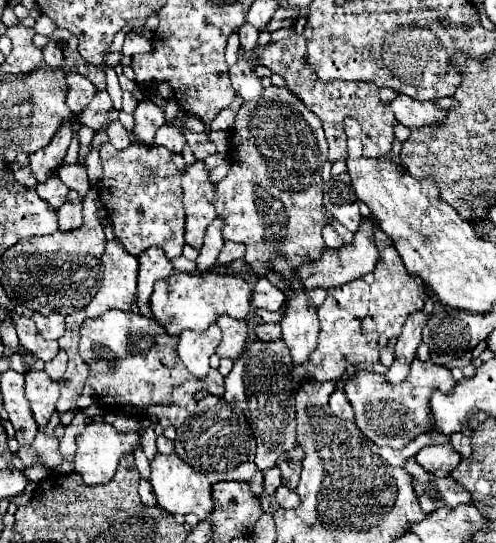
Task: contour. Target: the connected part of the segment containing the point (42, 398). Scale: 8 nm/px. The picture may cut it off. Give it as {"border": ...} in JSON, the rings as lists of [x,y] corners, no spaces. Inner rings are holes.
{"border":[[[31,371],[25,375],[25,381],[25,397],[31,403],[33,417],[37,425],[47,425],[59,399],[59,383],[49,379],[45,371]]]}

